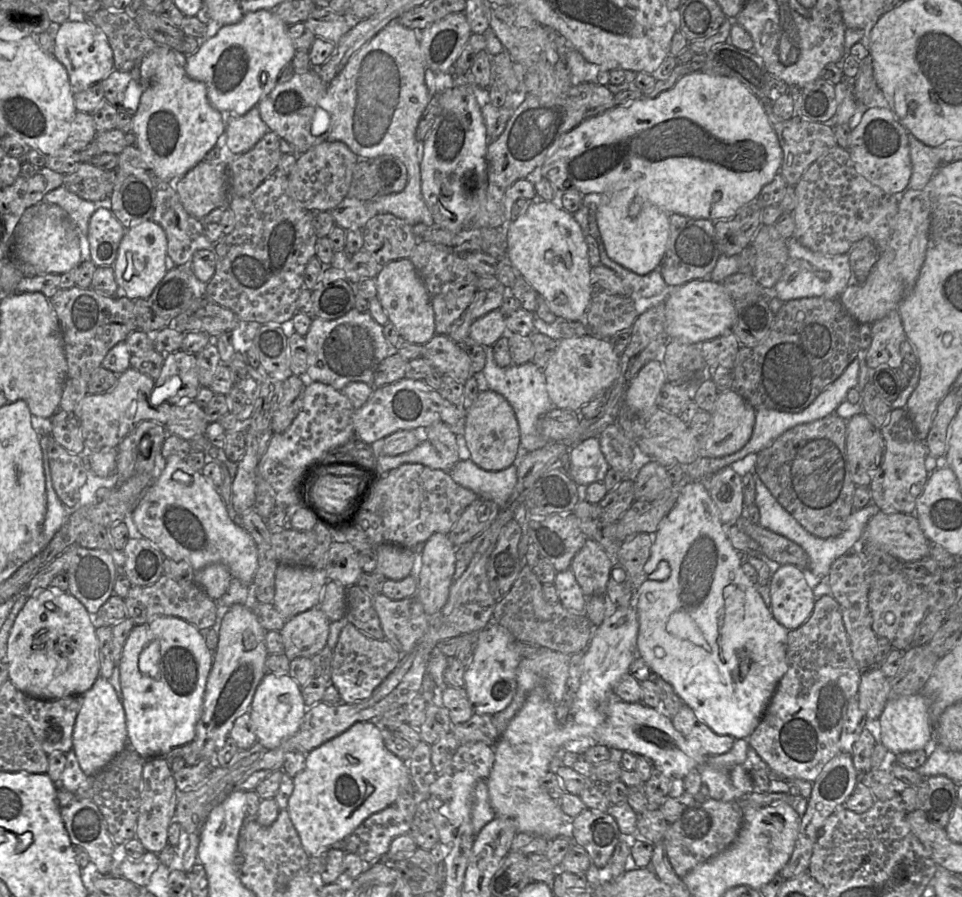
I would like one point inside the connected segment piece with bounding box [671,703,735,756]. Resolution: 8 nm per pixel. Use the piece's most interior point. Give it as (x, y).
(701, 737)

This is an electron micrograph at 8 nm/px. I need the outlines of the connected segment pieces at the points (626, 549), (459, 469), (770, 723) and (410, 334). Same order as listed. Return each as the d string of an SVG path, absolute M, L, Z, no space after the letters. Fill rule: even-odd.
M638 533L625 542L619 550L619 563L628 570L635 592L646 580L644 566L650 557L654 534Z
M471 459L459 460L449 474L457 484L473 491L479 498L493 501L500 508L507 504L517 484L515 464L500 471L486 471Z
M832 595L815 600L809 619L787 633L787 671L778 684L757 727L748 737L753 748L770 769L787 778L813 783L824 766L839 752L839 738L849 701L857 697L862 670L854 660L844 628L841 610Z
M398 259L385 264L375 281L377 298L402 340L418 345L428 343L436 335L434 311L426 286L411 260Z

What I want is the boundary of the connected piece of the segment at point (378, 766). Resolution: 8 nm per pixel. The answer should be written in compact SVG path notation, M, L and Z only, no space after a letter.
M356 722L342 734L310 751L306 755L306 765L304 770L293 777L293 782L294 790L289 798L287 811L299 835L302 846L309 856L320 856L322 854L327 855L328 850L332 848L342 849L343 840L348 837L364 820L372 814L377 813L394 803L400 791L405 791L405 788L412 788L412 780L407 762L402 761L387 750L383 743L380 729L373 722Z

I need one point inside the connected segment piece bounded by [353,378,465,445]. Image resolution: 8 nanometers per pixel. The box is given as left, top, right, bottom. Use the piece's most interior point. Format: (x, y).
(407, 404)

